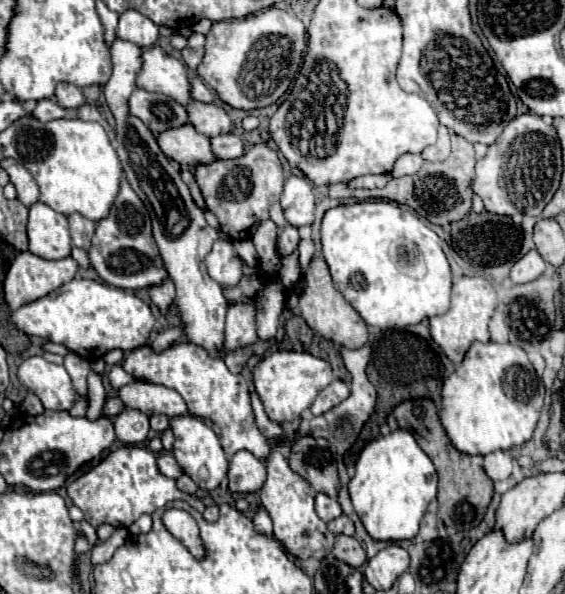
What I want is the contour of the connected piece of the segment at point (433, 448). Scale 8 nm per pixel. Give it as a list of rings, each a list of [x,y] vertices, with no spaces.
[[[429,399],[403,401],[393,409],[393,415],[401,429],[407,429],[409,433],[413,433],[413,437],[417,437],[417,443],[421,445],[421,449],[425,449],[425,453],[429,455],[429,459],[433,461],[433,465],[437,469],[437,475],[439,475],[439,493],[437,493],[439,511],[437,511],[437,515],[439,515],[439,519],[443,519],[445,525],[453,525],[461,531],[477,527],[493,497],[493,483],[487,477],[487,473],[483,471],[483,457],[465,455],[449,443],[445,429],[437,417],[437,407]]]

